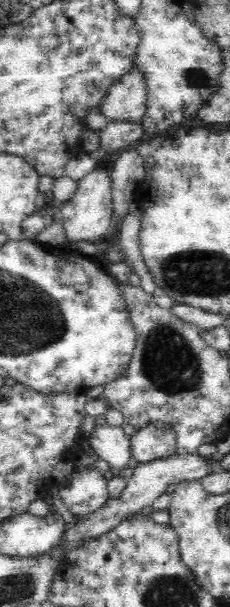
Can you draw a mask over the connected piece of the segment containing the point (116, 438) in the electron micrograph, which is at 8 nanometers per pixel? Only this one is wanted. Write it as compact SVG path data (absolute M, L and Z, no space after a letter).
M96 426L89 441L98 458L107 462L111 468L123 470L127 467L127 461L133 458L130 438L120 426Z

